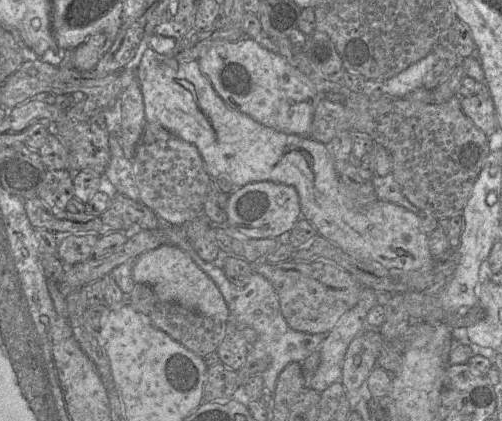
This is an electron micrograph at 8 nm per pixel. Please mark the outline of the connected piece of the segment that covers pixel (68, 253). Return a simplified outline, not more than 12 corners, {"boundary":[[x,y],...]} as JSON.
{"boundary":[[62,235],[57,256],[65,266],[91,259],[98,237]]}

